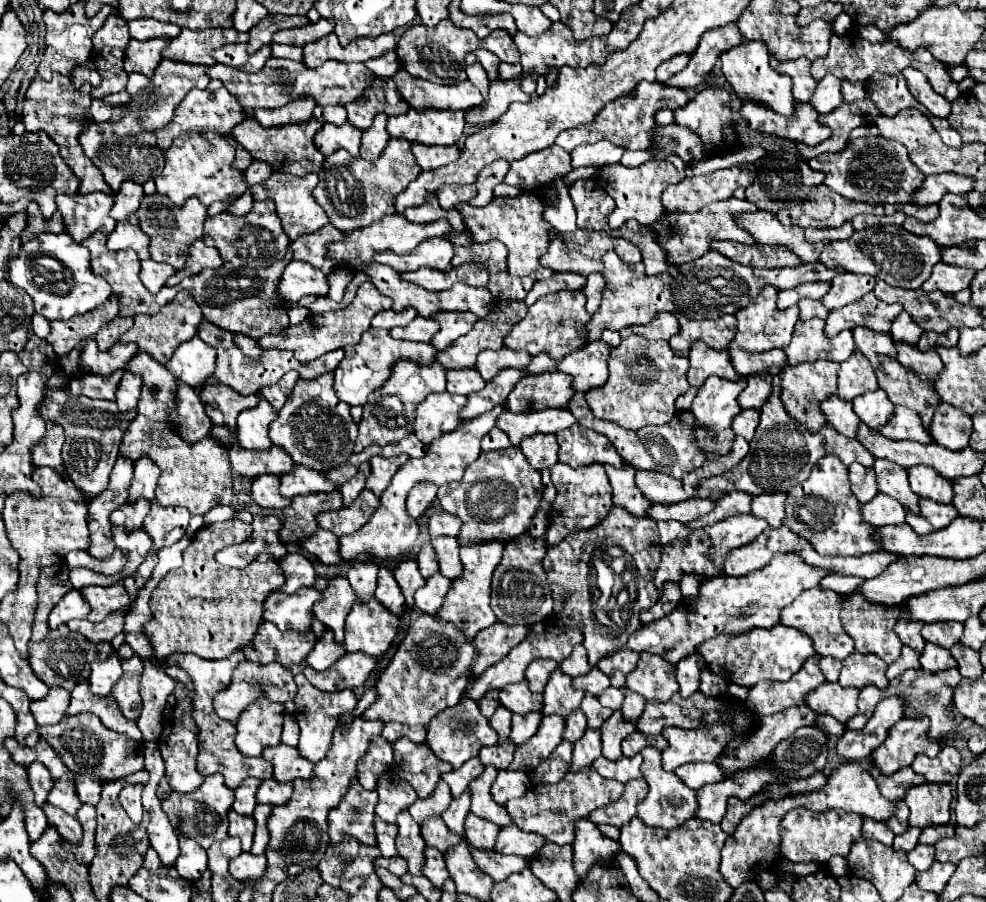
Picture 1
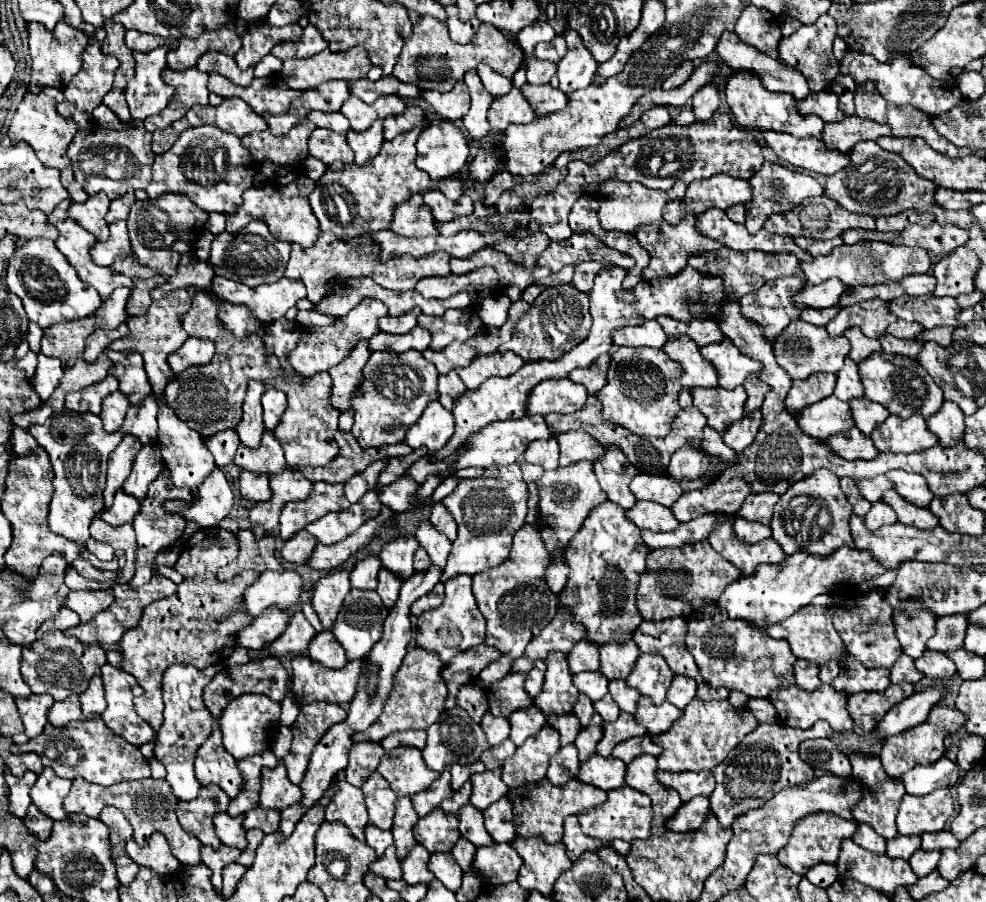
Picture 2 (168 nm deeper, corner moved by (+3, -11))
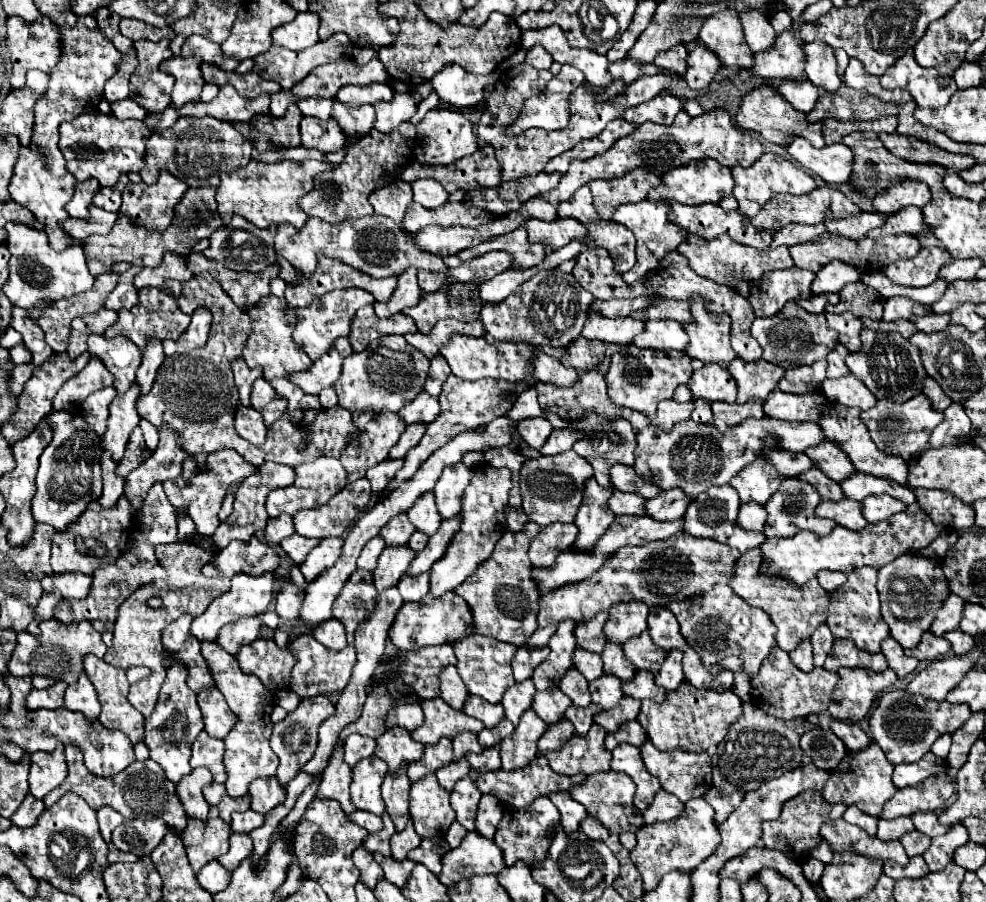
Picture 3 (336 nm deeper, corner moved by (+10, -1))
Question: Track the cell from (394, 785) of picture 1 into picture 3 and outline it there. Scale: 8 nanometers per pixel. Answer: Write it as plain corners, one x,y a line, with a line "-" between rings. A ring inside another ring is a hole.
375,755
359,761
359,765
353,769
353,783
351,783
351,801
357,809
375,815
381,815
385,811
379,793
385,773
387,773
387,763

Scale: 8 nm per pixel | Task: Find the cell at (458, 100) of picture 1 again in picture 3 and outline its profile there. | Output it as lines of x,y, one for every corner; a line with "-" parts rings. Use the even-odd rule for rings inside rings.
519,49
519,53
513,53
507,61
503,61
503,65
499,65
499,69
495,69
495,75
487,75
487,77
471,75
459,65
447,65
447,69
443,69
431,79
431,85
441,101
451,103
453,107
459,109
475,107
483,99
483,87
487,83
497,81
499,75
509,67
523,63
523,59
525,59
525,51

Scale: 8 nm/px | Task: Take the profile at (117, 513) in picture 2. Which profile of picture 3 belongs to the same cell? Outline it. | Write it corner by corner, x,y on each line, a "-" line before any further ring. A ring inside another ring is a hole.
103,453
101,455
101,469
103,469
103,495
97,499
99,505
103,505
105,509
111,509
117,505
119,497
123,495
123,487
125,487
125,479
119,477
115,473
115,465
111,463
111,455

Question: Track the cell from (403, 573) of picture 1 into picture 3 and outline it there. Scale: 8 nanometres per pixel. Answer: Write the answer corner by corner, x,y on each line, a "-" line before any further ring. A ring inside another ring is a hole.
397,515
393,517
383,529
381,529
381,537
385,541
387,547
399,547
399,545
407,545
409,537
415,533
415,527
411,525
411,521
407,519
407,515

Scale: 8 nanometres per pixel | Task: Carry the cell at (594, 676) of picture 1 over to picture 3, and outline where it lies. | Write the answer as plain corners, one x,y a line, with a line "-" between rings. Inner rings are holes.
575,649
573,665
587,681
595,681
597,677
603,675
603,661
601,661
599,653
589,653
585,649

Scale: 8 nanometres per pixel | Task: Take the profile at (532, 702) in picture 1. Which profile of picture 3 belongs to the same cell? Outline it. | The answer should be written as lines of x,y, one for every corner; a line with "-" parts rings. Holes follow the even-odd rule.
469,635
461,641
457,641
453,647
455,647
455,655
457,655
459,675
463,677
469,693
477,695
477,697
483,697
489,703
501,703
503,693
511,685
515,685
511,659
517,653
517,647
495,641
495,637
483,637
483,635

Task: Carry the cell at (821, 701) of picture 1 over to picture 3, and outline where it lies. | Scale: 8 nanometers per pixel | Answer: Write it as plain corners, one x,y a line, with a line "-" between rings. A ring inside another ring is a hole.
775,647
769,657
763,661
759,673
751,679
751,701
763,709
767,715
777,719
797,719
807,717
811,713
827,713
827,705
831,703
831,693
835,691
839,677
837,673
829,673
821,667
815,667
811,673
801,673
789,659
789,655

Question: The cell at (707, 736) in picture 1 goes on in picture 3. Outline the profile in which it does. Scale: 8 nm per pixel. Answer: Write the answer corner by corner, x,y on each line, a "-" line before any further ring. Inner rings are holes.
685,681
677,691
667,693
663,703
643,701
637,721
659,751
683,749
687,753
697,753
717,747
729,733
729,727
739,719
739,713
743,713
743,703
731,689
723,693
713,689
695,689

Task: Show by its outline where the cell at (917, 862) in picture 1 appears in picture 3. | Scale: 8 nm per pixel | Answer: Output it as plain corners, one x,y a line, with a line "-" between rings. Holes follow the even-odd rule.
911,831
911,833
907,833
907,835
901,839
901,843
903,843
907,855
909,855
909,857
915,857
915,855
923,855
923,853
929,849
931,839
929,839
927,835
919,833
919,831

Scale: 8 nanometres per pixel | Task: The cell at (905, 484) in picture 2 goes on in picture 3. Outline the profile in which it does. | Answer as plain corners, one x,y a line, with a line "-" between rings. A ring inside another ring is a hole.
831,405
825,409
823,417
819,419
821,429
825,431
825,437
833,443
837,443
853,461
855,469
859,473
869,473
873,477
885,477
891,479
903,487
907,487
907,463
903,457
891,457
887,453
879,453
879,449
875,449
875,443
871,441
867,427
863,425
861,417
859,417
859,409
851,409
851,407
841,407
841,405

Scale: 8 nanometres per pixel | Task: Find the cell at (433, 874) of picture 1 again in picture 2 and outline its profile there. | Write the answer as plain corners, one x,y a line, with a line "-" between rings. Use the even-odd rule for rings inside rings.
414,845
410,853
402,861
402,871
404,871
404,881
414,885
414,883
430,883
434,875
430,875
426,863
430,859
430,853
422,845

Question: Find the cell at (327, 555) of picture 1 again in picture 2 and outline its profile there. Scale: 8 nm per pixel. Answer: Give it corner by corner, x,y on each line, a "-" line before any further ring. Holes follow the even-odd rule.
298,531
292,539
284,541
282,549
280,549
280,557
284,561
290,561
290,563
298,563
298,565
304,565
306,563
306,555
310,555
310,551
314,551
316,547
316,539
314,535
310,535
308,531

